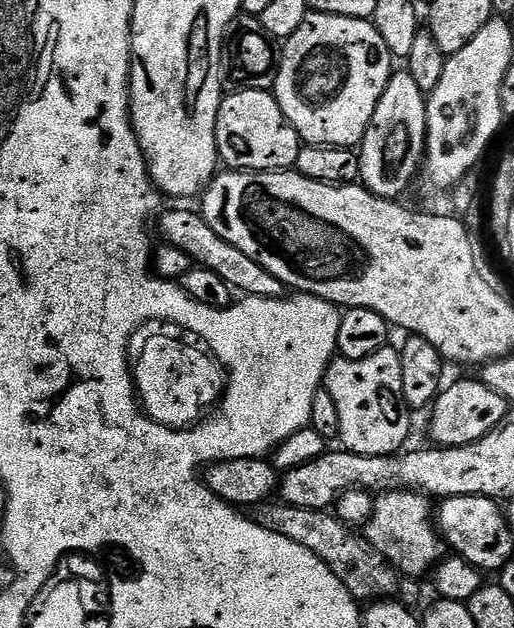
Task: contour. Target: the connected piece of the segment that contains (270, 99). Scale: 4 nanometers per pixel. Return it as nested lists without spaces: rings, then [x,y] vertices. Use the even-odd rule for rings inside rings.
[[[238,89],[222,96],[217,116],[217,155],[230,170],[272,173],[289,171],[299,159],[303,142],[283,115],[276,96],[267,89]]]

